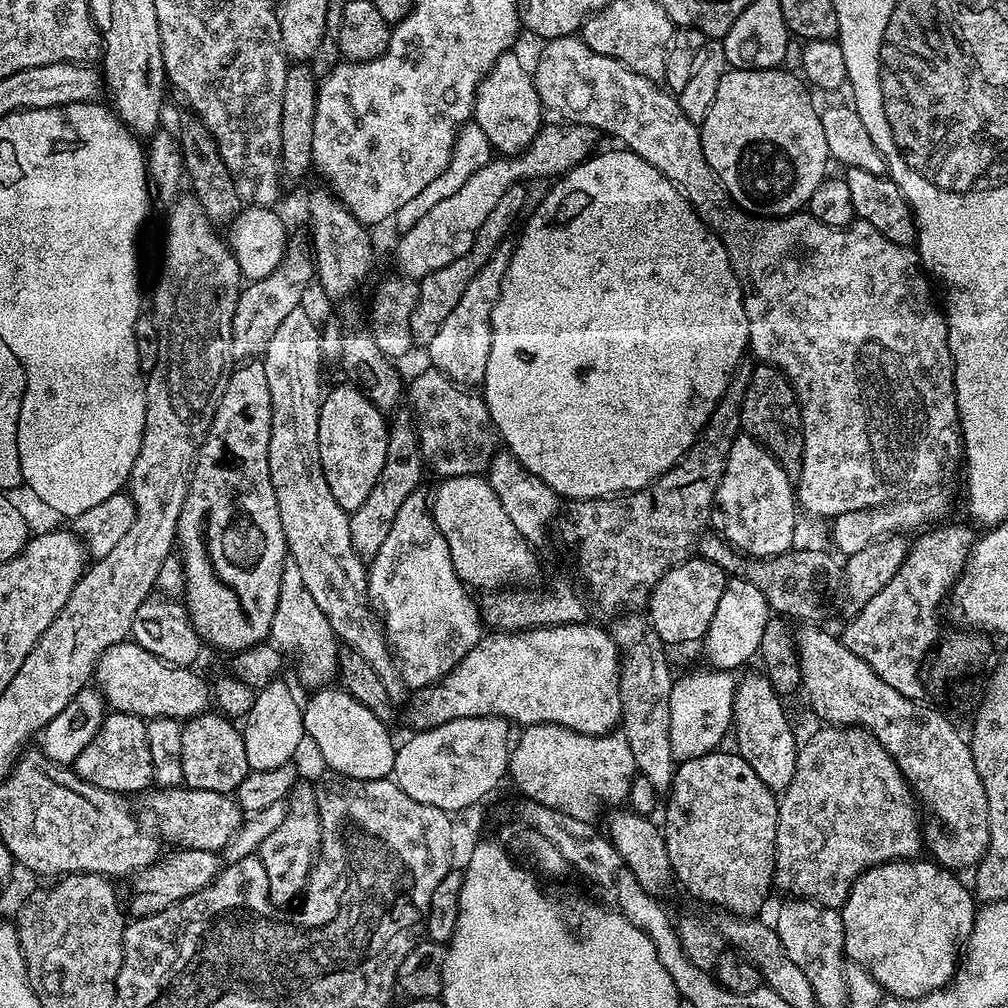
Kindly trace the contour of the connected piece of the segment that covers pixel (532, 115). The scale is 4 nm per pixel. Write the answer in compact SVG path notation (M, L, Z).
M515 51L503 52L488 73L480 79L476 101L472 107L474 123L481 128L491 147L501 155L516 155L524 151L542 127L542 105L538 90L532 85L531 71L515 56Z

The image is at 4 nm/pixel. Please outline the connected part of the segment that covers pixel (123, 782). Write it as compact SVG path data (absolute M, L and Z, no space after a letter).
M109 711L105 715L98 734L78 754L74 771L86 782L94 786L102 786L102 790L110 790L121 794L128 792L143 793L153 787L154 762L150 758L150 742L146 738L147 723L141 717L131 716L125 712Z

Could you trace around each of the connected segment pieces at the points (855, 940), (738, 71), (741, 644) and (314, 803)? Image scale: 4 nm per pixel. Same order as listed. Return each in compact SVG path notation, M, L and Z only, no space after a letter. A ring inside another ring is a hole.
M913 858L910 860L891 860L885 864L874 866L870 870L862 873L854 882L850 894L846 898L844 907L839 909L844 927L844 954L853 965L864 968L872 977L877 980L889 997L897 1000L913 1000L922 998L939 988L945 986L956 975L958 961L962 955L962 945L968 939L972 924L976 921L978 915L978 904L974 899L973 893L959 880L955 871L940 867L939 864L928 858Z
M780 66L774 68L733 67L731 70L725 71L724 76L718 82L718 94L714 94L714 106L710 106L704 123L699 125L700 141L702 142L706 162L710 162L714 174L724 184L724 189L727 190L732 201L743 212L750 212L753 216L788 216L791 212L799 212L807 205L810 194L814 194L814 190L818 190L818 182L824 180L826 173L829 171L830 157L826 146L826 138L822 135L820 112L818 108L812 105L811 94L813 95L806 87L805 81L795 71L785 70Z
M743 576L725 579L724 593L718 598L718 610L714 610L714 618L710 618L708 632L702 641L704 652L713 669L737 670L748 659L755 657L760 650L762 630L766 630L770 619L770 609L762 590L754 586L754 582Z
M297 782L292 787L292 794L288 797L289 812L278 830L262 842L258 855L268 874L268 895L277 905L285 906L292 899L303 893L308 886L308 879L312 867L316 865L320 855L322 842L322 822L318 814L318 798L316 797L317 785Z

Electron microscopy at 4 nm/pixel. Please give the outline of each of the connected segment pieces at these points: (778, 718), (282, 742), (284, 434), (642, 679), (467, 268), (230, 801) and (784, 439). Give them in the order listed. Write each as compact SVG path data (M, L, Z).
M740 676L736 686L736 697L732 707L734 736L736 732L735 751L766 782L772 792L783 794L794 778L798 762L798 739L788 716L784 713L785 701L770 686L768 677Z
M284 678L272 680L257 691L254 706L250 706L248 715L243 717L242 731L246 762L251 771L274 770L274 766L282 766L293 759L292 755L299 750L300 743L306 740L304 710Z
M301 306L290 310L286 318L282 318L282 326L274 330L274 338L270 338L270 346L263 352L262 363L266 370L266 382L270 382L270 402L272 403L272 429L270 430L270 478L274 482L274 494L278 498L278 514L282 518L282 534L286 534L288 555L298 566L302 578L306 581L306 590L314 597L314 602L326 614L326 622L334 630L337 641L345 648L358 650L370 666L374 666L374 674L382 678L382 686L386 686L386 694L393 705L400 706L406 693L406 685L398 661L388 642L388 634L384 630L384 622L368 599L368 569L365 561L360 559L350 542L349 513L334 502L334 494L330 494L330 486L326 482L326 474L322 474L322 462L318 454L318 414L320 413L320 334L307 307Z
M624 614L610 625L612 641L620 649L620 697L624 707L622 735L634 754L637 773L650 778L657 794L672 787L674 757L670 738L670 694L674 683L672 668L668 665L666 645L658 638L651 623L640 614Z
M523 183L515 184L510 186L510 190L506 190L506 194L502 194L502 198L498 198L498 206L494 206L486 222L482 222L480 231L476 233L474 246L465 256L458 258L458 262L450 262L448 266L442 266L440 270L426 274L419 280L418 306L414 306L414 314L410 318L412 338L417 345L426 346L432 341L434 334L438 334L438 326L442 326L442 322L446 320L446 314L450 314L450 310L458 306L458 298L462 298L462 290L470 286L470 278L474 278L474 274L478 274L478 270L491 258L494 250L505 243L504 235L515 222L516 215L524 208L524 199L528 196L524 188L527 187Z
M156 786L145 791L142 799L149 814L156 819L156 824L160 827L159 835L165 841L177 840L180 848L223 853L246 819L245 813L231 795L214 790L198 790L187 786Z
M757 363L751 369L748 389L742 402L741 429L753 436L776 459L788 475L799 477L804 453L804 427L800 421L800 404L787 376L770 364Z

